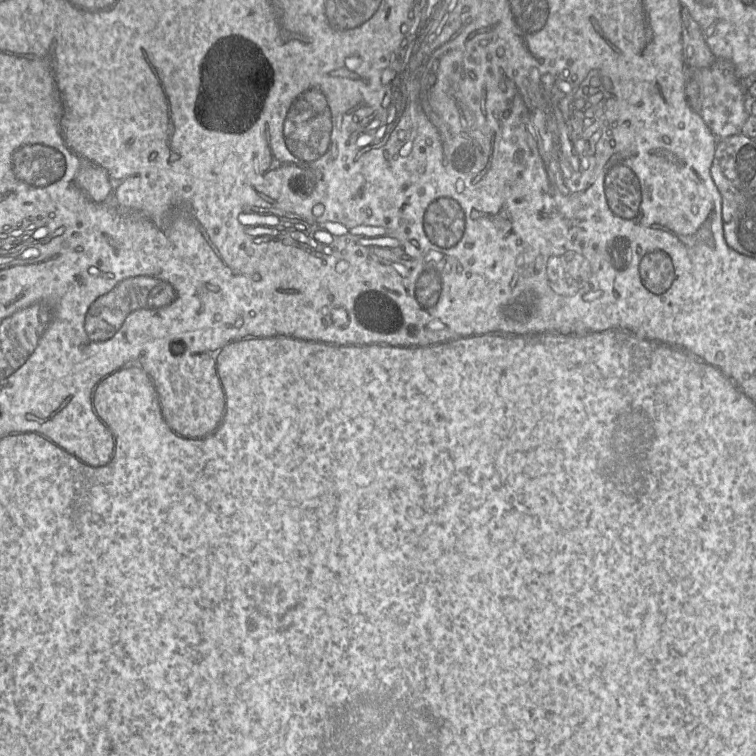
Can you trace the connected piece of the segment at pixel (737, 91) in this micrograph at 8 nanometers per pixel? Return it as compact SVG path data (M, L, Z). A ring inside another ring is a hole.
M723 58L705 68L687 68L687 77L694 79L702 94L700 115L716 139L741 133L750 114L751 100L755 99L746 91L746 85L736 76L734 64Z

